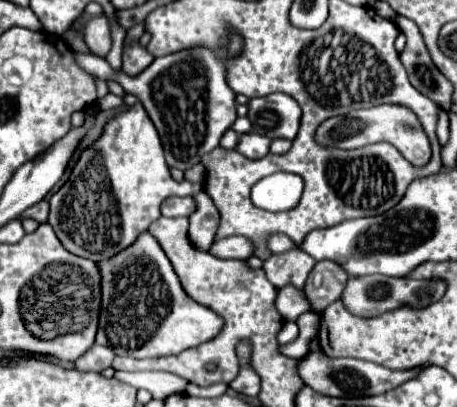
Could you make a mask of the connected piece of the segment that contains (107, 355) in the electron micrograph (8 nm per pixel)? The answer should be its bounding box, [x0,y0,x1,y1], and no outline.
[76,344,114,372]

